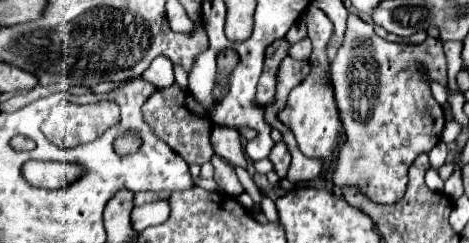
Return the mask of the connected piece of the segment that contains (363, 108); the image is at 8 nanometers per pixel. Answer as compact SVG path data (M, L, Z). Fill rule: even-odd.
M349 16L347 34L343 46L339 48L333 64L331 64L331 82L335 90L335 100L343 116L343 126L347 130L347 142L339 148L339 156L333 166L331 180L335 186L359 186L375 202L395 202L403 198L407 186L407 170L415 162L415 158L423 152L429 152L439 140L445 126L443 108L431 96L427 88L427 78L423 78L415 62L423 62L429 70L429 80L437 80L441 86L447 86L447 58L443 52L443 44L427 38L423 44L397 44L379 38L371 26L367 26L357 16Z

